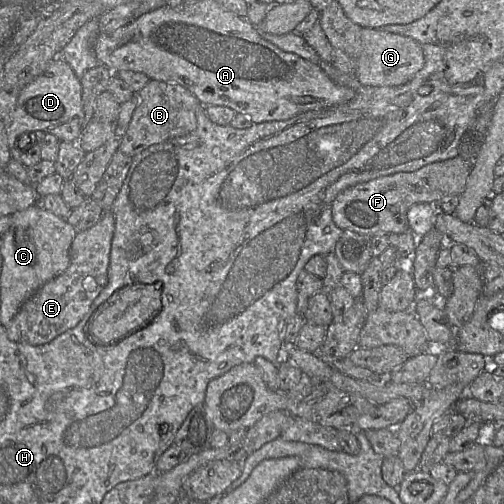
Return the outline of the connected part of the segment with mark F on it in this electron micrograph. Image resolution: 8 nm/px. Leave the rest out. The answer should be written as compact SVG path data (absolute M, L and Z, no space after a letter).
M458 155L448 160L425 165L413 172L400 172L357 184L341 192L333 201L331 206L333 221L343 231L353 231L369 237L406 233L410 231L407 219L409 208L419 203L438 203L446 196L460 195L466 187L470 169L467 163Z

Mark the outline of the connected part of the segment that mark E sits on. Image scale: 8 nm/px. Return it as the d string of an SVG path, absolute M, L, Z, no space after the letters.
M111 211L88 230L77 232L70 247L70 265L60 275L44 284L26 300L7 325L10 340L39 346L50 343L74 328L85 317L93 301L108 282L111 244L115 218Z

